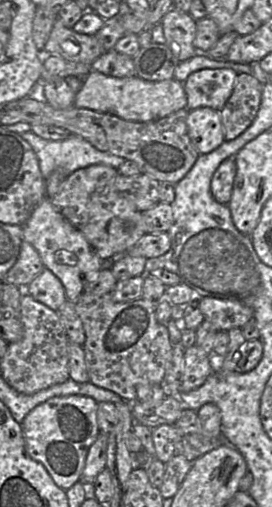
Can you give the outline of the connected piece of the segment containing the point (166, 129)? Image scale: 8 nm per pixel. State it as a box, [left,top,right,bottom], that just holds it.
[17,94,200,183]

